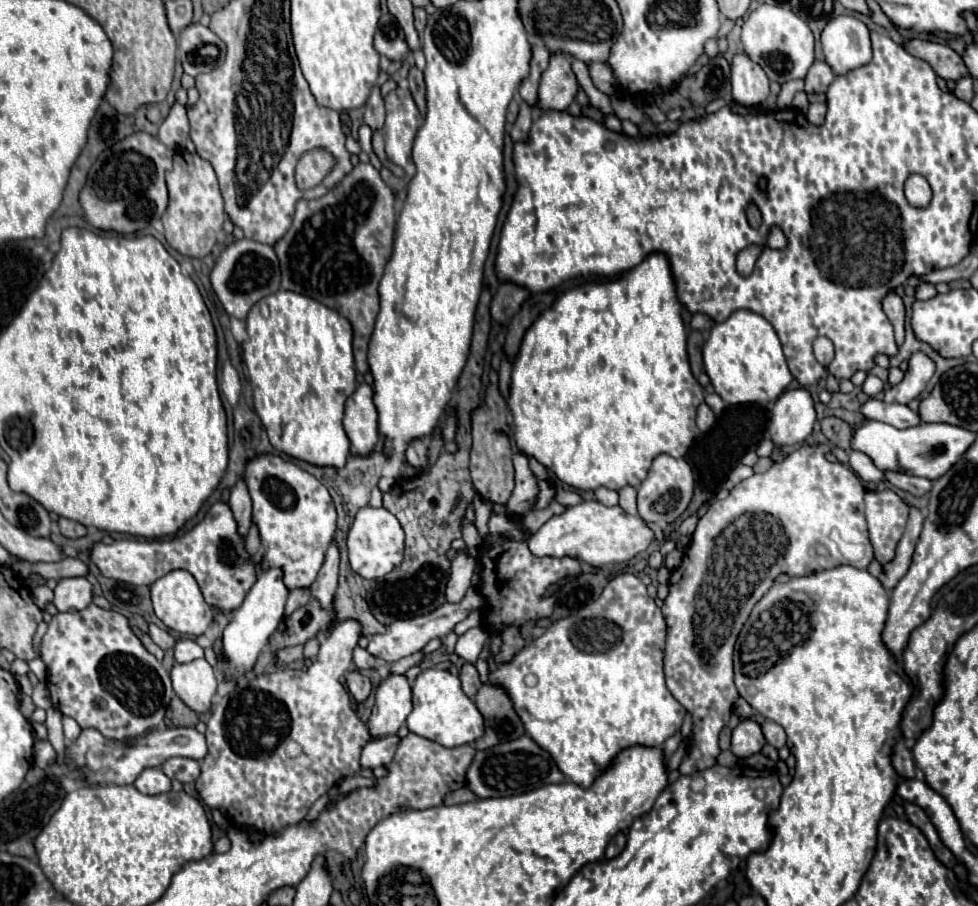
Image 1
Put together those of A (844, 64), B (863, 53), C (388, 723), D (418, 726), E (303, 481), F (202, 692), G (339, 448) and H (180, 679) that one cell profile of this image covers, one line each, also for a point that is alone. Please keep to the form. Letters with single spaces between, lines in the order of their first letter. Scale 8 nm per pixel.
A B
C
D
E
F H
G

